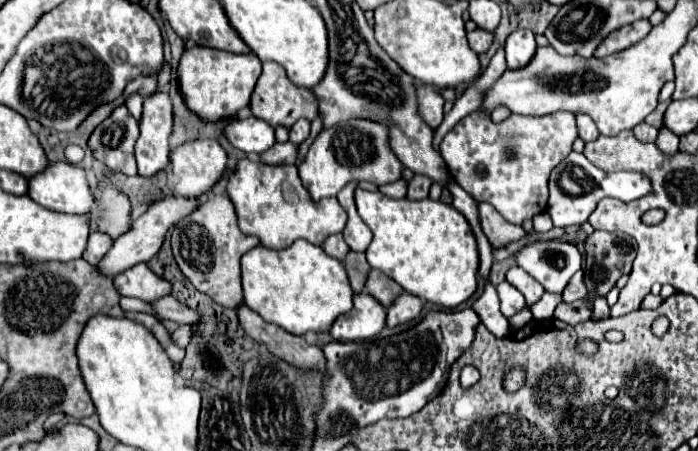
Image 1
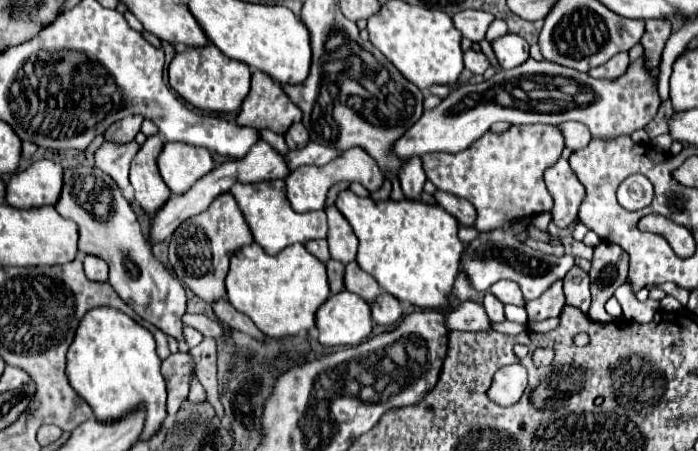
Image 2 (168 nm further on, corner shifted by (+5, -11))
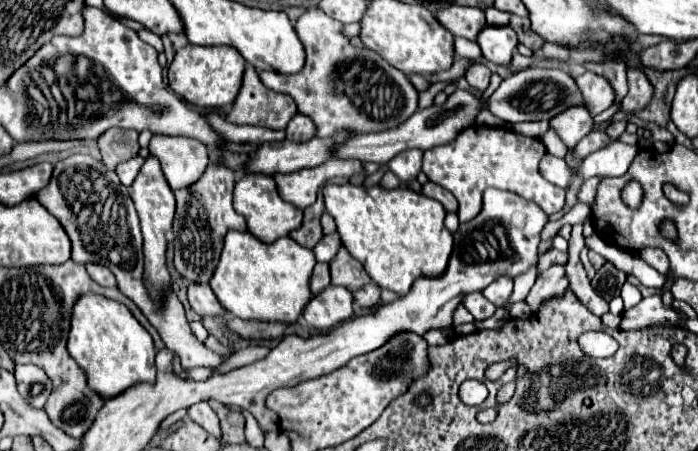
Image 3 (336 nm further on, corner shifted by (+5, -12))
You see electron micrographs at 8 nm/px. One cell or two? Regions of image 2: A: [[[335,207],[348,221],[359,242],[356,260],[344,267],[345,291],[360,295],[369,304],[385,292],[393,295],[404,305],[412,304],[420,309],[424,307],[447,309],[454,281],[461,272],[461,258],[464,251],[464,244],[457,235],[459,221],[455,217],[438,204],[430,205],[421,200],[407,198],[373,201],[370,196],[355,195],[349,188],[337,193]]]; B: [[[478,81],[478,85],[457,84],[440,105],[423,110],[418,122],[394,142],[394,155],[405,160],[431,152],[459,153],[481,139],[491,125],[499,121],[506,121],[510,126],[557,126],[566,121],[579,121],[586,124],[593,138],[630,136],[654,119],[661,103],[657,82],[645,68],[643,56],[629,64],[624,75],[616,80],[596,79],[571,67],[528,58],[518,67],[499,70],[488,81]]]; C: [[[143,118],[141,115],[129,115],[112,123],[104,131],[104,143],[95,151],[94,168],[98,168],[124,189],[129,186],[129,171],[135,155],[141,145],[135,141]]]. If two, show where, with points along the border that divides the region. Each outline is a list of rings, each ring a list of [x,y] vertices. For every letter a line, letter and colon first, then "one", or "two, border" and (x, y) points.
A: two, border (356, 260), (357, 264), (376, 281), (383, 291)
B: one
C: two, border (105, 141), (109, 140), (117, 143), (134, 141)

